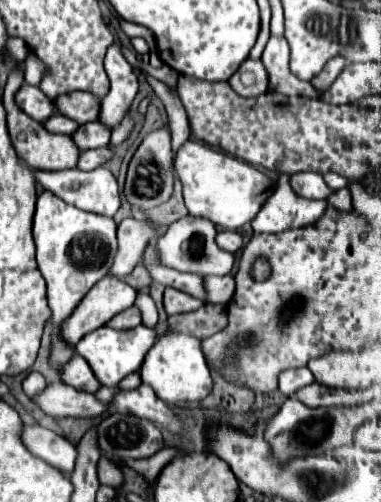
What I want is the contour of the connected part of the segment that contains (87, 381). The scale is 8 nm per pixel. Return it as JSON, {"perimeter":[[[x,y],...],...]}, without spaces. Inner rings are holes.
{"perimeter":[[[76,356],[72,358],[72,362],[64,368],[64,374],[62,374],[62,380],[78,390],[88,390],[88,392],[96,392],[102,384],[98,382],[98,378],[94,376],[92,368],[88,366],[88,362],[82,358],[82,356]]]}

